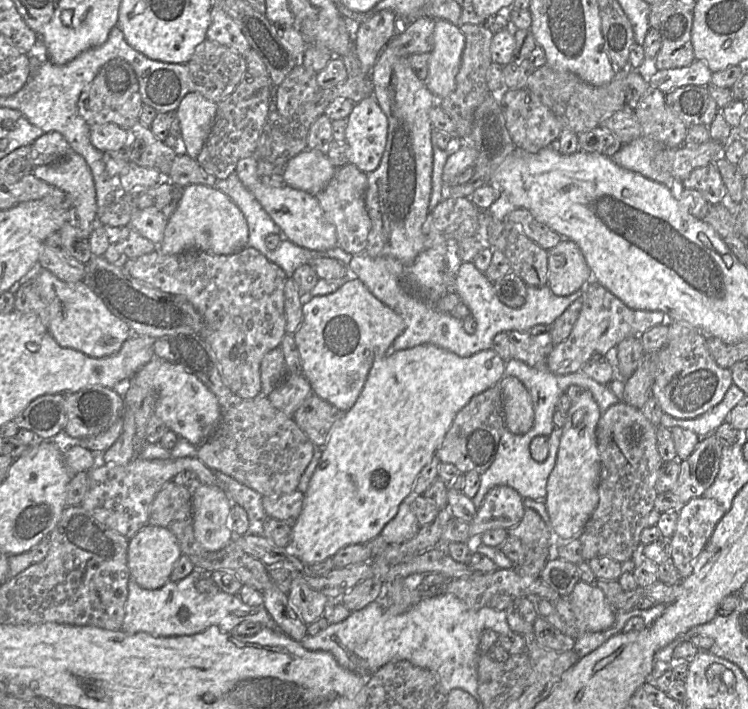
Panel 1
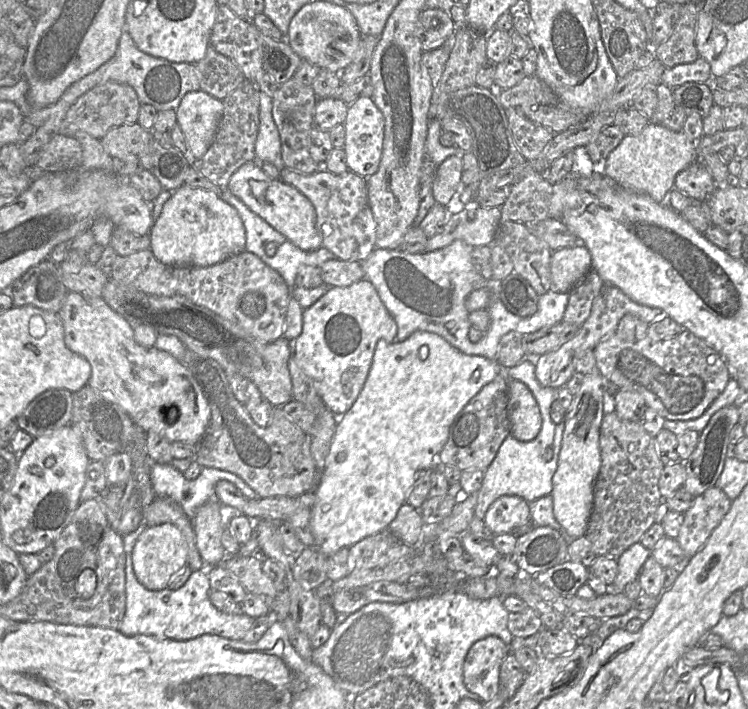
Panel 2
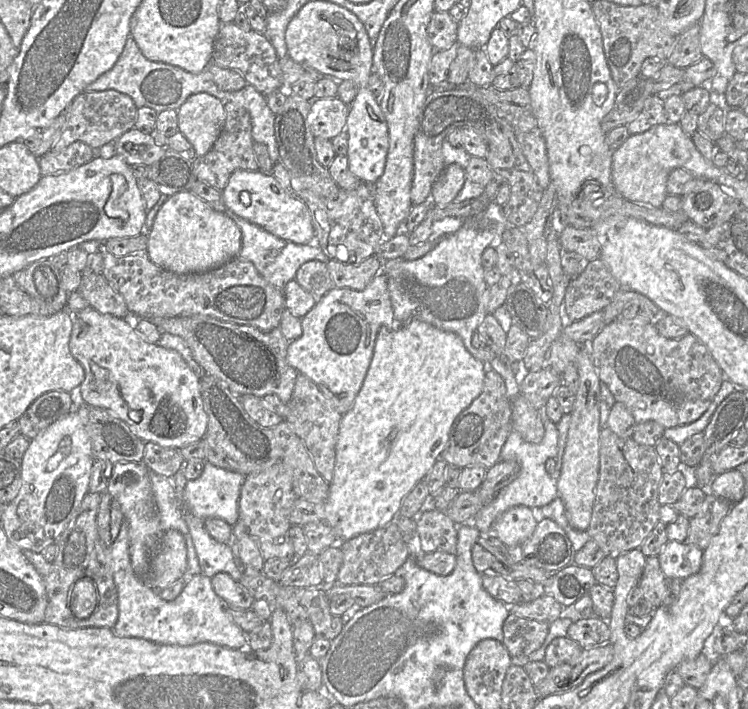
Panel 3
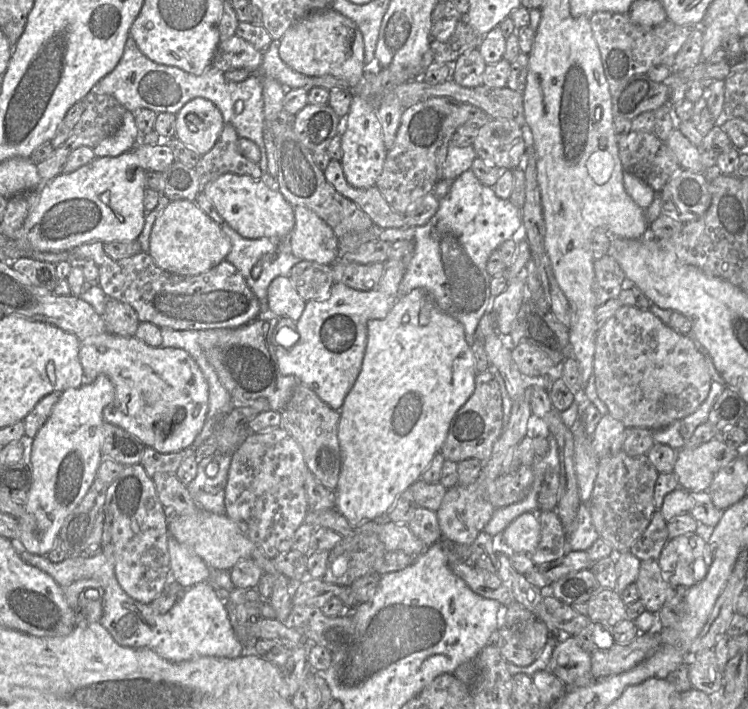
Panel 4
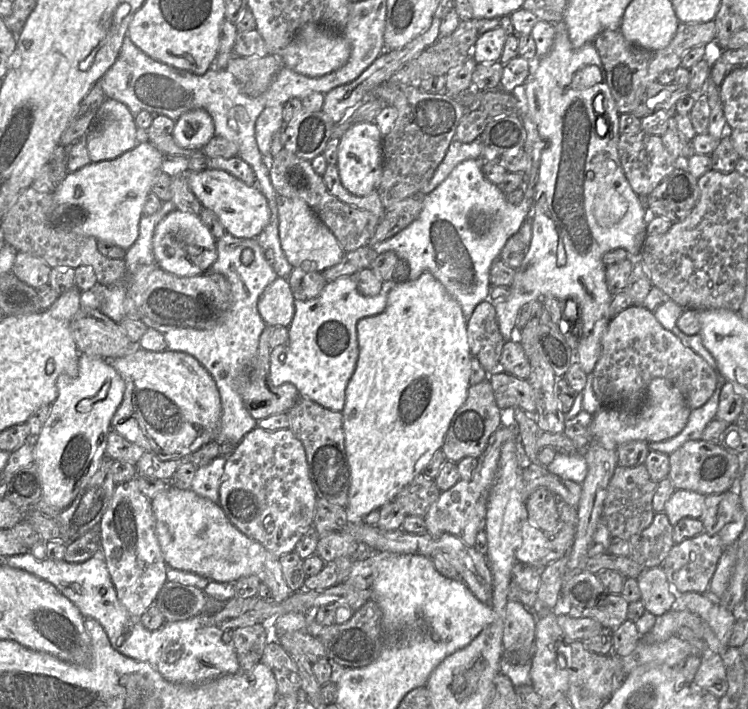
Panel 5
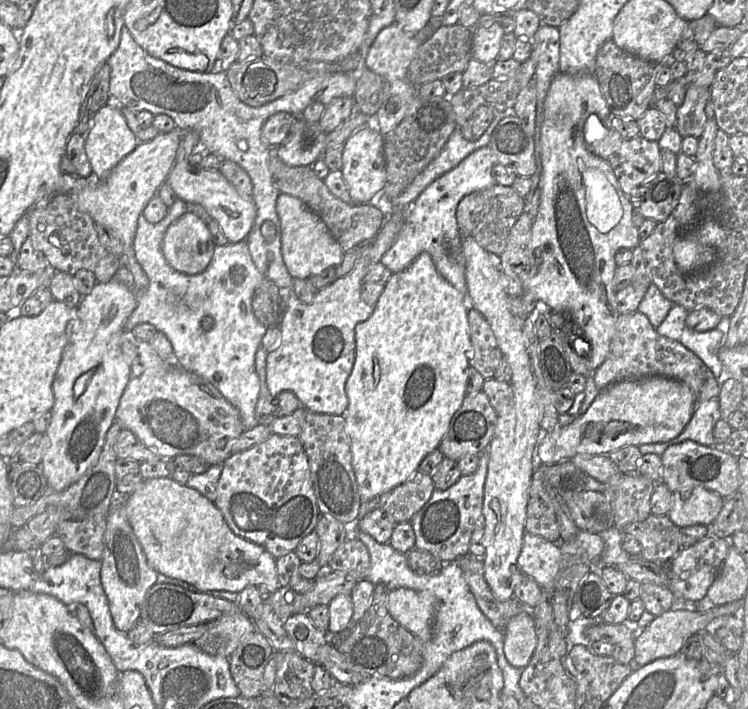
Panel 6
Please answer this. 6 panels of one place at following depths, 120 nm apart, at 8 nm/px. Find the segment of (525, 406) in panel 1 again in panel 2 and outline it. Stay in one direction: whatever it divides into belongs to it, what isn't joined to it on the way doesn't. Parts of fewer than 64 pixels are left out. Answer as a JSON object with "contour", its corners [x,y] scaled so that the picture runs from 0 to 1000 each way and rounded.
{"contour":[[[679,536],[678,580],[683,615],[697,623],[717,618],[725,601],[722,578],[711,553],[697,537]]]}

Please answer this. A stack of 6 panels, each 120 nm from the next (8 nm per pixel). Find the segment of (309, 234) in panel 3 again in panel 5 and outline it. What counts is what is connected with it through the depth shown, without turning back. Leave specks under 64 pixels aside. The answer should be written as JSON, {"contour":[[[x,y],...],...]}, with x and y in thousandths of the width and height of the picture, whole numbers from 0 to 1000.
{"contour":[[[287,238],[250,244],[250,257],[270,291],[290,305],[307,331],[328,337],[344,336],[360,315],[362,305],[360,289],[344,262],[332,262],[307,244]]]}

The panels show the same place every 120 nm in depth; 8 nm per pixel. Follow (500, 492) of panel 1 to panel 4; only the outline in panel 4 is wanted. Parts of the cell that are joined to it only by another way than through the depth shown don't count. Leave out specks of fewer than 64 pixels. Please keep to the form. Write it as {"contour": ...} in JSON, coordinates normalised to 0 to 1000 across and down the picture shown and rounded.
{"contour":[[[702,722],[672,748],[670,759],[682,780],[711,781],[721,767],[722,755],[719,722]]]}

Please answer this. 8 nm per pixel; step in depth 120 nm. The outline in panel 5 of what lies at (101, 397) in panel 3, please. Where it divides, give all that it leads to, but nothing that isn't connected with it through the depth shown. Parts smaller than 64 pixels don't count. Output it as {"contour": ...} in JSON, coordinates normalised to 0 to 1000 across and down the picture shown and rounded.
{"contour":[[[189,489],[159,505],[139,505],[162,529],[167,551],[148,604],[217,649],[247,646],[289,621],[297,570],[289,539],[257,501],[219,494],[203,496]]]}

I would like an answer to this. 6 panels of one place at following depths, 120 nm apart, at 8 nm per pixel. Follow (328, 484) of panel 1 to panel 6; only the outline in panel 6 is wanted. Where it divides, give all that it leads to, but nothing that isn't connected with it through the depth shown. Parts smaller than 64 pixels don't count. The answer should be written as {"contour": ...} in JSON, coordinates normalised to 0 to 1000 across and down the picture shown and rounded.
{"contour":[[[564,355],[541,381],[524,385],[513,403],[500,440],[493,450],[476,457],[475,482],[476,501],[471,525],[467,529],[461,551],[465,560],[465,575],[457,587],[463,594],[463,609],[468,621],[471,657],[479,684],[483,709],[523,693],[543,680],[560,661],[563,650],[587,630],[598,611],[602,595],[610,580],[616,574],[623,559],[627,533],[628,506],[632,487],[626,454],[627,433],[622,430],[620,419],[584,382],[574,357]]]}

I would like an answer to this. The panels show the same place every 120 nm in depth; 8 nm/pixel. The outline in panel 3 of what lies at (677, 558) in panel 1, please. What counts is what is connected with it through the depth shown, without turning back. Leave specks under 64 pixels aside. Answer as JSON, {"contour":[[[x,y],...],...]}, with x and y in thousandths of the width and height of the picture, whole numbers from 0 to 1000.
{"contour":[[[945,694],[937,719],[921,732],[920,755],[913,764],[930,769],[941,777],[959,753],[965,732],[979,712],[972,705]]]}

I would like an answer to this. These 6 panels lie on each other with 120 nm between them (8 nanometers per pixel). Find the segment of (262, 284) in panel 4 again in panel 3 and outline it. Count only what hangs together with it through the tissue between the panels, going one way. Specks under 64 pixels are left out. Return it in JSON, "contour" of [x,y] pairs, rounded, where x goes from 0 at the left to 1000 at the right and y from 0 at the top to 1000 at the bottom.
{"contour":[[[305,293],[303,305],[314,312],[324,330],[324,346],[317,364],[338,371],[346,386],[374,409],[378,409],[386,396],[394,394],[396,384],[404,372],[416,367],[437,371],[440,367],[425,344],[405,346],[384,341],[317,305]]]}

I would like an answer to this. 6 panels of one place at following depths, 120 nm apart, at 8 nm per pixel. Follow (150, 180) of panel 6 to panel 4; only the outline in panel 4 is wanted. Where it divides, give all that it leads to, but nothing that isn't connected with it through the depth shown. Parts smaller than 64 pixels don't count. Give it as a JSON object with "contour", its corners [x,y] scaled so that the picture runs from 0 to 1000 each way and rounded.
{"contour":[[[175,212],[156,221],[127,221],[95,244],[56,258],[32,312],[32,336],[53,355],[84,355],[118,341],[182,340],[193,319],[194,240]]]}

